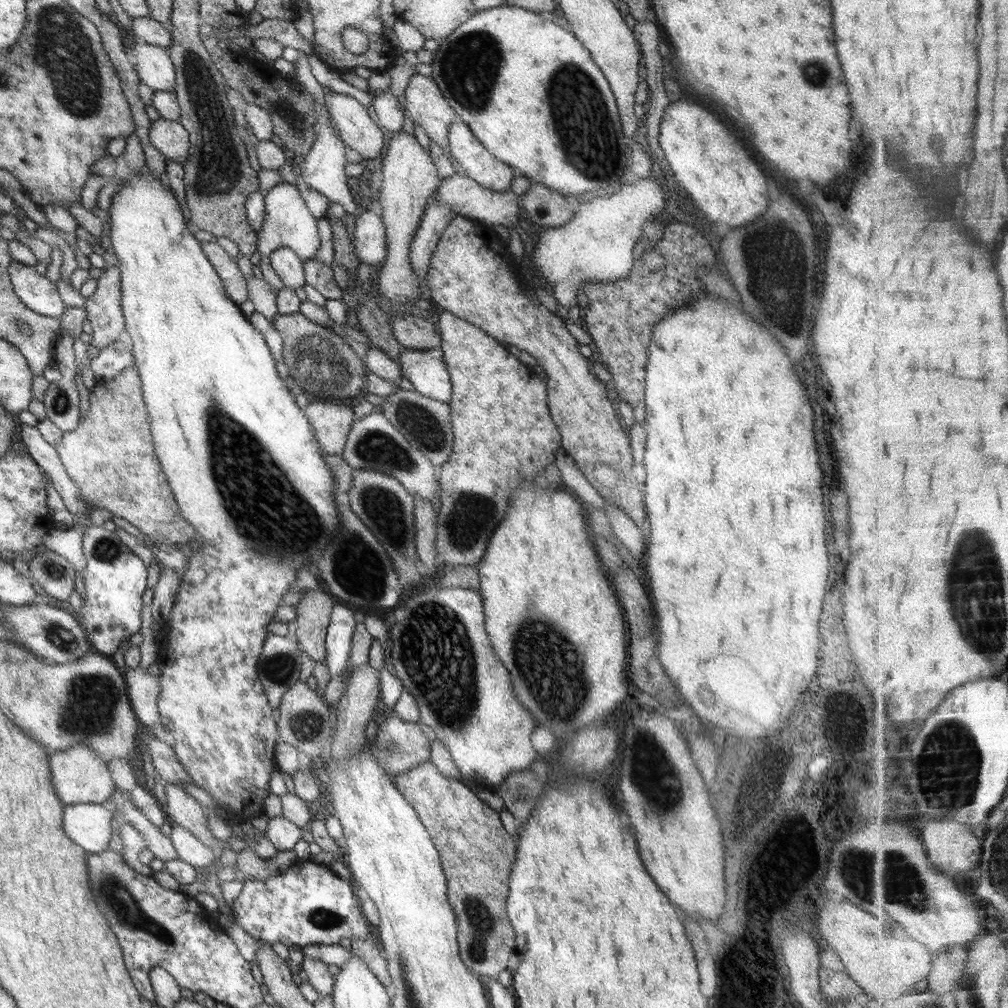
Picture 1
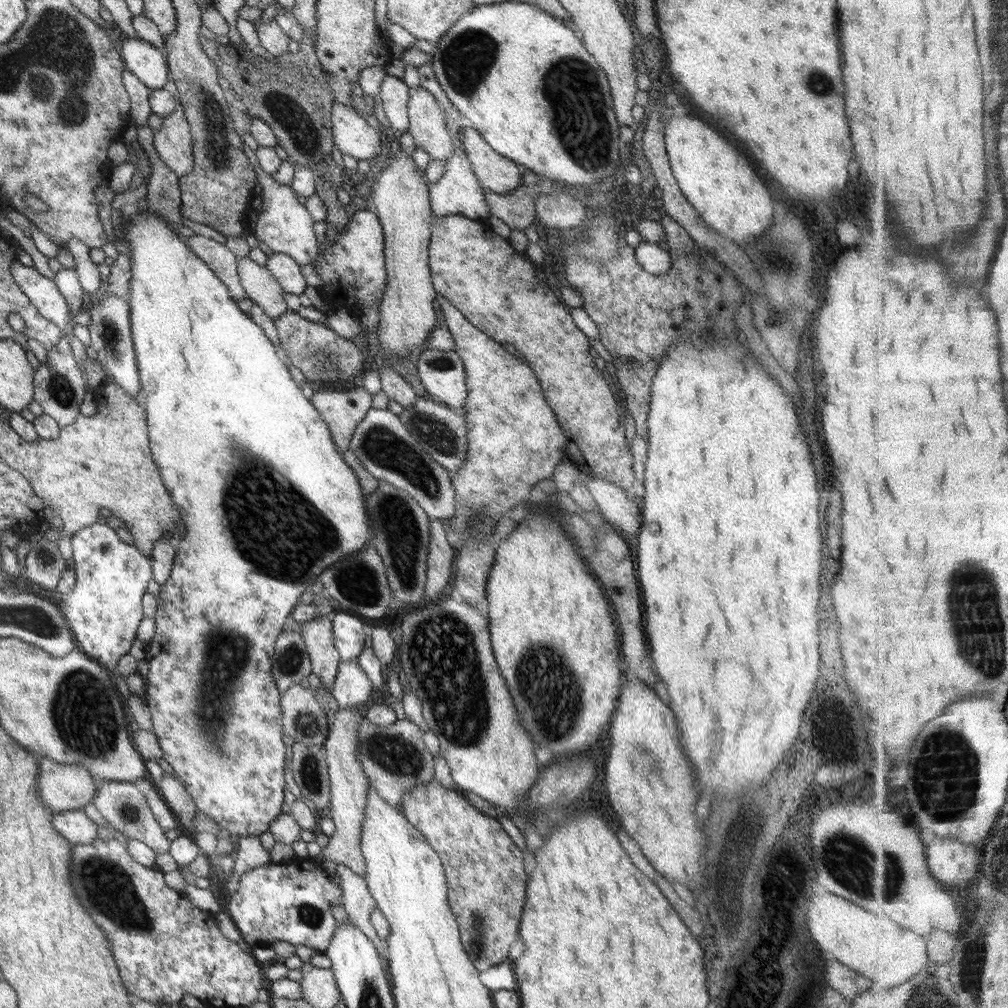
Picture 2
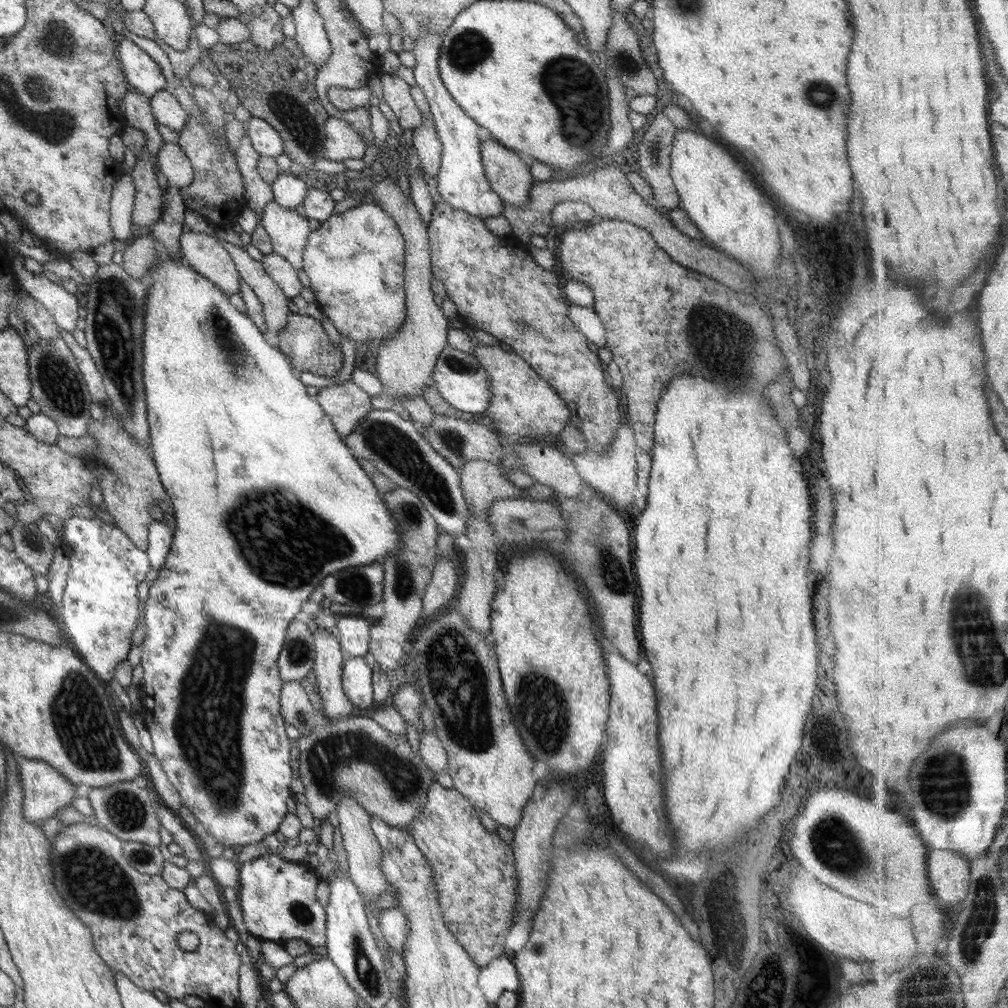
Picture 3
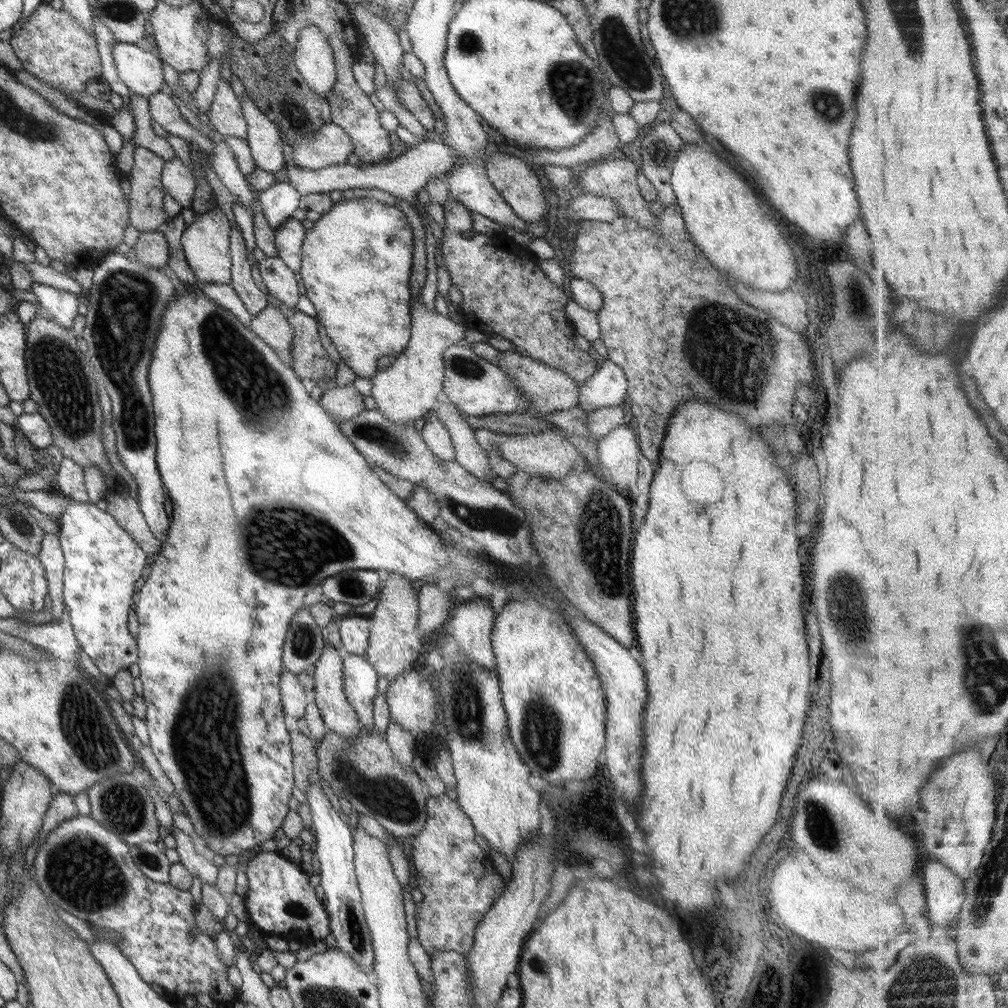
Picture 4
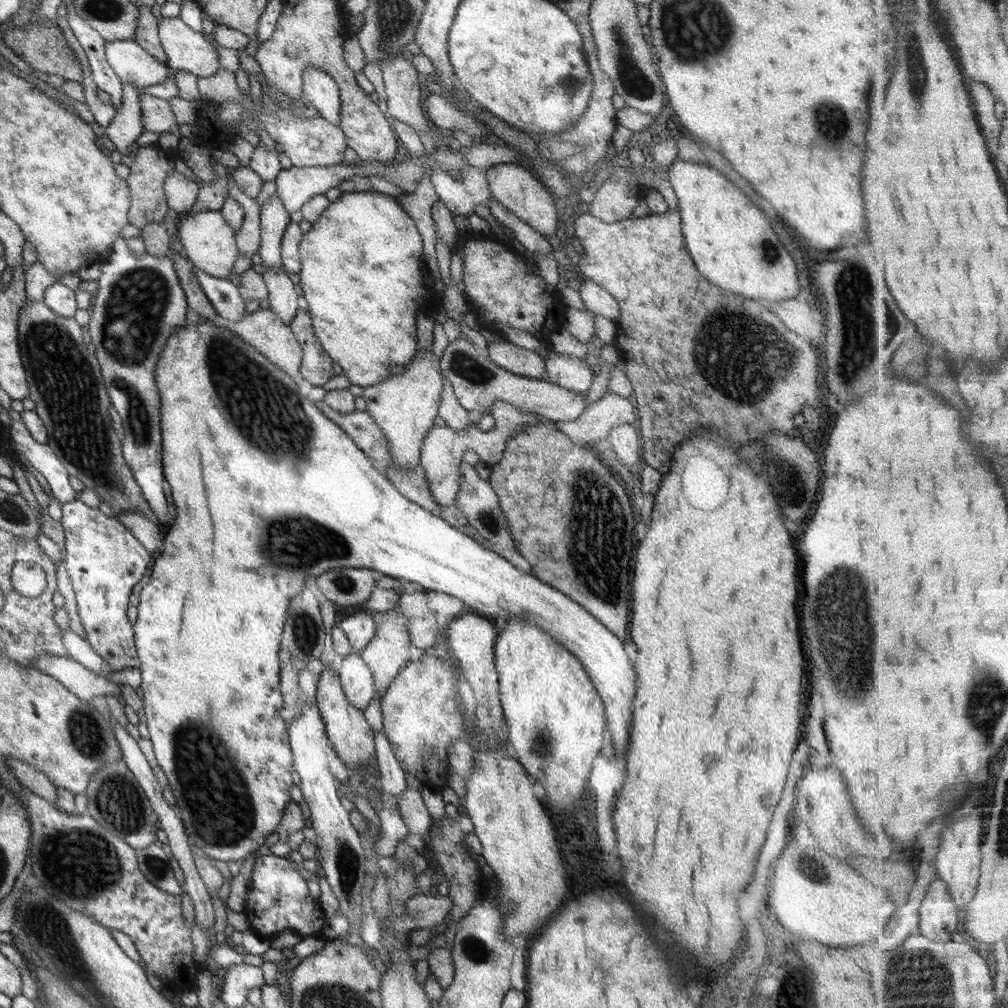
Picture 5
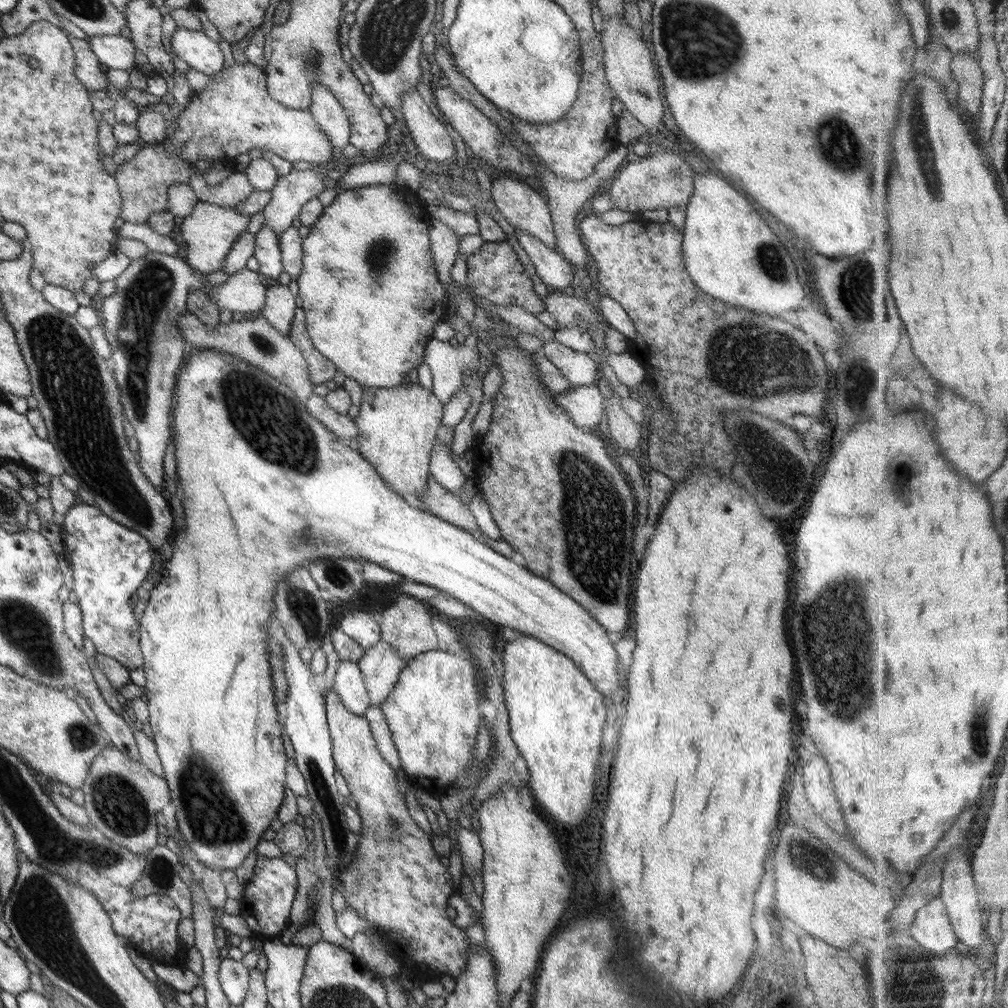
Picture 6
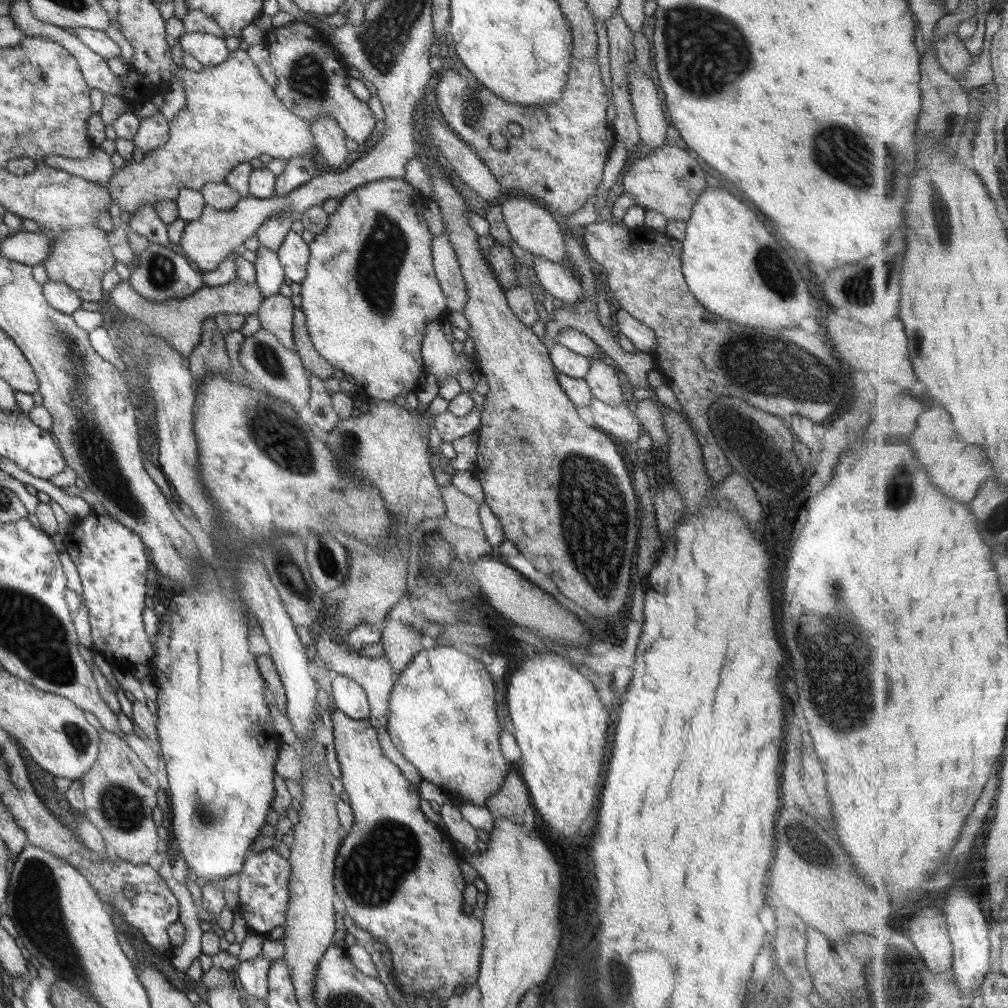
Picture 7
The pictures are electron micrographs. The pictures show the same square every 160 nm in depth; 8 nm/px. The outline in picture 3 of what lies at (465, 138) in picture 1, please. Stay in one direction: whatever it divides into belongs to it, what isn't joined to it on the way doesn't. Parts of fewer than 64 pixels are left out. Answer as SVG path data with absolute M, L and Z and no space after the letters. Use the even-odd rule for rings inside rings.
M494 139L479 141L480 161L491 190L503 203L524 205L533 184L527 165Z

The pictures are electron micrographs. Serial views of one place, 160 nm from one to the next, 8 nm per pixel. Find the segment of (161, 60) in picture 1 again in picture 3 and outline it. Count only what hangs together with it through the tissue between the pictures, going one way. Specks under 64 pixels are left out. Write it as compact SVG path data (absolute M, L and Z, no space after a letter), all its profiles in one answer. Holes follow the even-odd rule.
M126 38L116 48L122 73L130 88L136 88L148 99L166 86L166 78L161 67Z

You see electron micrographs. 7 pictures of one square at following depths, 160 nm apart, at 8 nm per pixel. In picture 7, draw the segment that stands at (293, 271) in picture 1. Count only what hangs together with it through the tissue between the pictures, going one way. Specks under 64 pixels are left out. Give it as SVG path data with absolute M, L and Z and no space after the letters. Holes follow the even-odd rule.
M275 294L264 298L255 312L260 328L273 334L287 350L295 350L292 341L293 309L289 298Z

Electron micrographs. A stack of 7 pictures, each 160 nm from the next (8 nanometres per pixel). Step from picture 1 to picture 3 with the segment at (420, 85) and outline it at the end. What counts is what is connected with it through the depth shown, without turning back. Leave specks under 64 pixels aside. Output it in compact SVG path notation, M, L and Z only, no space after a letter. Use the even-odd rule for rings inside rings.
M423 113L420 114L420 123L412 129L411 145L417 153L424 175L436 176L443 147L434 122Z

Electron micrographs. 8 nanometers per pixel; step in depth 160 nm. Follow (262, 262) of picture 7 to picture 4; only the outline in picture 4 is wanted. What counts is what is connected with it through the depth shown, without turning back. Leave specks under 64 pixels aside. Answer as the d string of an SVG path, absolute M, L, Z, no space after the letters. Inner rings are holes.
M287 180L274 182L260 192L260 207L267 219L267 226L273 232L297 210L301 197L300 192Z

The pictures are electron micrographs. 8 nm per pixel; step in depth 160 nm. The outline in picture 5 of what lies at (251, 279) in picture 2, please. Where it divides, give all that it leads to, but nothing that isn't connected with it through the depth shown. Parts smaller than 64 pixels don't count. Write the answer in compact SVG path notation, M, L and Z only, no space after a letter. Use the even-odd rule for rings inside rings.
M258 308L252 313L245 314L239 322L229 322L221 319L219 316L215 316L211 320L213 324L219 325L220 323L227 330L240 336L243 341L253 347L253 350L257 350L261 356L265 356L273 366L277 366L278 369L288 374L289 378L292 378L296 384L299 384L303 379L300 375L302 351L299 343L291 332L289 325L281 322L281 319L273 311Z

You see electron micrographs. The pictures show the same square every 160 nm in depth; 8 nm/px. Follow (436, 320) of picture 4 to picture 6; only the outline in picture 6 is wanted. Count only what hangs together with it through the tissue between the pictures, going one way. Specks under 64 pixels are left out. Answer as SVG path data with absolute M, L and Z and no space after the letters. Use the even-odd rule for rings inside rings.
M419 383L381 388L362 387L359 411L354 418L360 435L350 444L401 498L405 494L419 498L425 490L426 478L430 476L429 453L441 425L442 406L431 391Z

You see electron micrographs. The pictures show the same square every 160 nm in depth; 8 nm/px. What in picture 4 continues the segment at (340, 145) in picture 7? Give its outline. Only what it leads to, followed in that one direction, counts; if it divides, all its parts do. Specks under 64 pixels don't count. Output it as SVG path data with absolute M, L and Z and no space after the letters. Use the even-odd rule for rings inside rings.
M305 26L294 38L293 57L308 87L324 98L335 78L332 48L325 35L315 26Z

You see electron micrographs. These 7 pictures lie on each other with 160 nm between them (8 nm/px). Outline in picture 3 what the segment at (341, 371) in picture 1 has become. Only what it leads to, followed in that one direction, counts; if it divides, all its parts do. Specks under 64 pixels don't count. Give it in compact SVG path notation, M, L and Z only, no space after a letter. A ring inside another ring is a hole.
M303 312L288 313L285 326L278 330L277 340L278 350L288 359L292 368L325 378L331 378L341 370L342 353L331 345L321 323Z

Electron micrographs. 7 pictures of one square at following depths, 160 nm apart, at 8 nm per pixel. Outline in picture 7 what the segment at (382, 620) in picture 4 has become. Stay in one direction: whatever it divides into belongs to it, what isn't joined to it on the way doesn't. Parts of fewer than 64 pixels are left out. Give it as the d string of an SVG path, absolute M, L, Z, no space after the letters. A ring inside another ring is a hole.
M325 631L313 634L313 640L313 650L316 652L316 656L324 662L324 665L333 675L345 675L347 678L352 678L365 691L369 708L369 717L367 720L371 728L373 730L379 730L379 728L386 730L388 700L395 674L384 655L375 658L360 656L358 652L351 651L346 645L338 645L328 639Z

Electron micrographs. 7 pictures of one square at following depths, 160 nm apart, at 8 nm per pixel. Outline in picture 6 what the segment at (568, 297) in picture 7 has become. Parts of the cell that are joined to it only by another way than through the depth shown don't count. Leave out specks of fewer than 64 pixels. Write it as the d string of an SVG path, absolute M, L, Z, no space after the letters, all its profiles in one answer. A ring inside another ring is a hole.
M514 230L514 232L515 238L534 266L536 276L541 282L547 288L551 286L554 291L569 291L575 283L575 278L579 278L573 267L558 252L547 248L537 238L533 238L521 230Z

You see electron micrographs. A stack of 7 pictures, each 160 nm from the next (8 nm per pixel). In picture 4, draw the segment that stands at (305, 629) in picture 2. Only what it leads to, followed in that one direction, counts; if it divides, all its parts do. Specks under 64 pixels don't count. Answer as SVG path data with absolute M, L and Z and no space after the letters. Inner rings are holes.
M328 642L324 644L320 655L314 662L313 670L313 686L315 692L315 705L323 720L326 731L339 734L343 740L351 740L355 736L359 736L360 727L358 718L351 706L345 699L342 689L342 655L340 650L335 649Z

